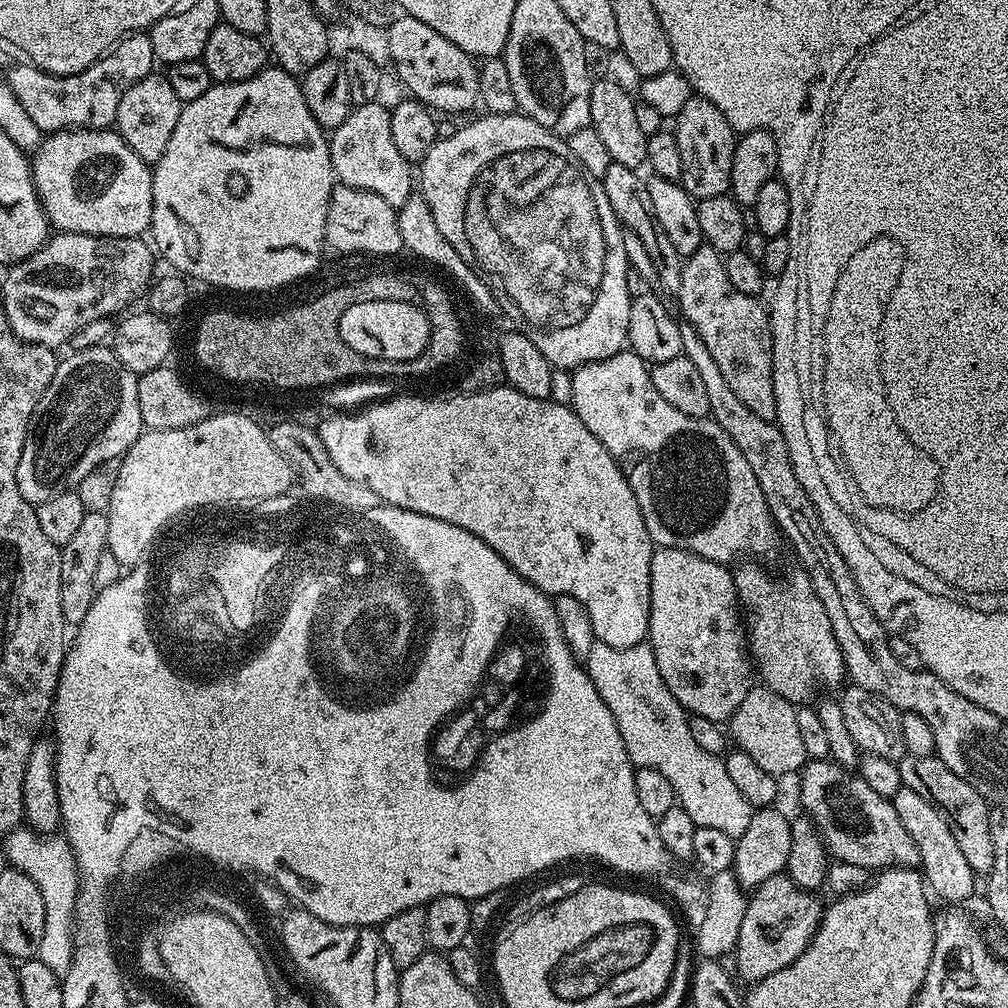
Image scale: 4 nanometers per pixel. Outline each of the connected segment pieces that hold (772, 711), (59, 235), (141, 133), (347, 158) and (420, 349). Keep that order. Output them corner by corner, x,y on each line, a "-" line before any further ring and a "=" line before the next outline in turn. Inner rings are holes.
763,686
749,687
746,698
734,710
730,717
730,740
739,751
750,754
766,774
783,778
787,772
799,773
803,769
808,755
806,746
802,746
802,737
798,731
797,705
791,704
782,694
=
56,232
49,235
44,245
30,258
11,265
4,280
4,300
6,318
18,338
31,344
41,344
47,348
59,349
59,344
67,345
72,336
86,322
106,320
115,317
115,312
123,313
128,303
136,295
143,293
153,283
152,256
154,252
143,239
114,238
113,236
91,236
81,232
=
153,74
134,82
126,94
122,94
122,102
118,102
118,114
116,115
115,131
146,162
149,166
154,166
166,154
166,146
170,142
170,134
174,134
174,126
178,126
178,114
180,113
182,102
178,94
170,86
167,75
=
357,104
342,126
331,129
328,149
332,175
341,184
378,194
378,198
386,198
392,208
399,210
414,195
414,168
409,160
402,158
398,146
394,146
394,138
390,135
390,111
387,107
383,108
382,104
=
401,300
359,302
342,314
341,340
366,358
382,360
413,360
426,350
430,326
428,313
416,304

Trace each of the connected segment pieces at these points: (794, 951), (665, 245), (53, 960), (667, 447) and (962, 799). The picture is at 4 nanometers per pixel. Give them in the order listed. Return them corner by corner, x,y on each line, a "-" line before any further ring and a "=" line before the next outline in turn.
787,874
770,878
747,897
745,917
742,918
741,930
734,949
734,957
736,956
734,972
740,980
742,978
748,980
747,982
755,982
770,974
778,974
778,970
790,966
790,962
794,962
806,951
820,928
822,904
819,904
815,898
811,891
799,888
=
611,166
603,178
606,198
610,198
610,206
621,225
627,231
637,235
639,241
645,246
646,253
654,264
658,284
666,288
670,284
670,278
678,280
682,276
682,257
678,254
678,250
674,250
670,238
666,238
666,230
658,226
658,214
654,214
654,202
650,202
653,189
640,175
641,173
634,168
=
22,828
12,831
3,839
2,844
8,858
7,863
33,879
41,891
46,917
37,959
55,974
63,976
72,965
76,900
79,892
79,872
72,847
63,835
27,832
=
631,350
619,352
610,358
602,358
598,362
583,364
582,367
572,372
572,381
574,382
574,398
570,407
578,414
578,418
582,418
586,430
590,430
590,434
594,434
594,438
598,438
598,442
602,442
602,446
606,446
606,450
615,458
617,464
627,470
628,481
634,490
634,498
638,498
638,506
642,510
642,518
646,522
646,530
650,534
653,545
661,548
676,548
679,552
689,552
691,556
701,556
703,560
709,560
718,566
725,566
724,564
728,563
731,565
741,558
751,558
756,562
768,562
764,560
772,560
779,554
782,533
776,526
775,518
770,514
770,506
766,506
766,498
762,495
762,486
758,486
758,478
754,478
754,470
750,470
750,462
746,462
746,457
743,456
742,450
738,450
734,438
730,438
727,428
718,426
718,422
714,422
708,416
691,417
670,406
666,399
658,394
658,389
651,380
649,365
645,364
644,360
638,358
638,354
634,354
=
906,754
898,763
901,785
915,790
922,798
926,798
926,802
930,802
930,806
934,806
934,810
938,810
938,814
942,814
946,826
950,826
950,831
958,841
958,847
962,849
970,870
978,874
991,872
996,847
988,801
982,798
982,794
978,794
978,790
974,790
974,786
970,786
970,782
966,782
966,778
958,778
958,774
954,774
954,770
950,770
950,766
946,766
946,762
942,762
935,754
926,757

